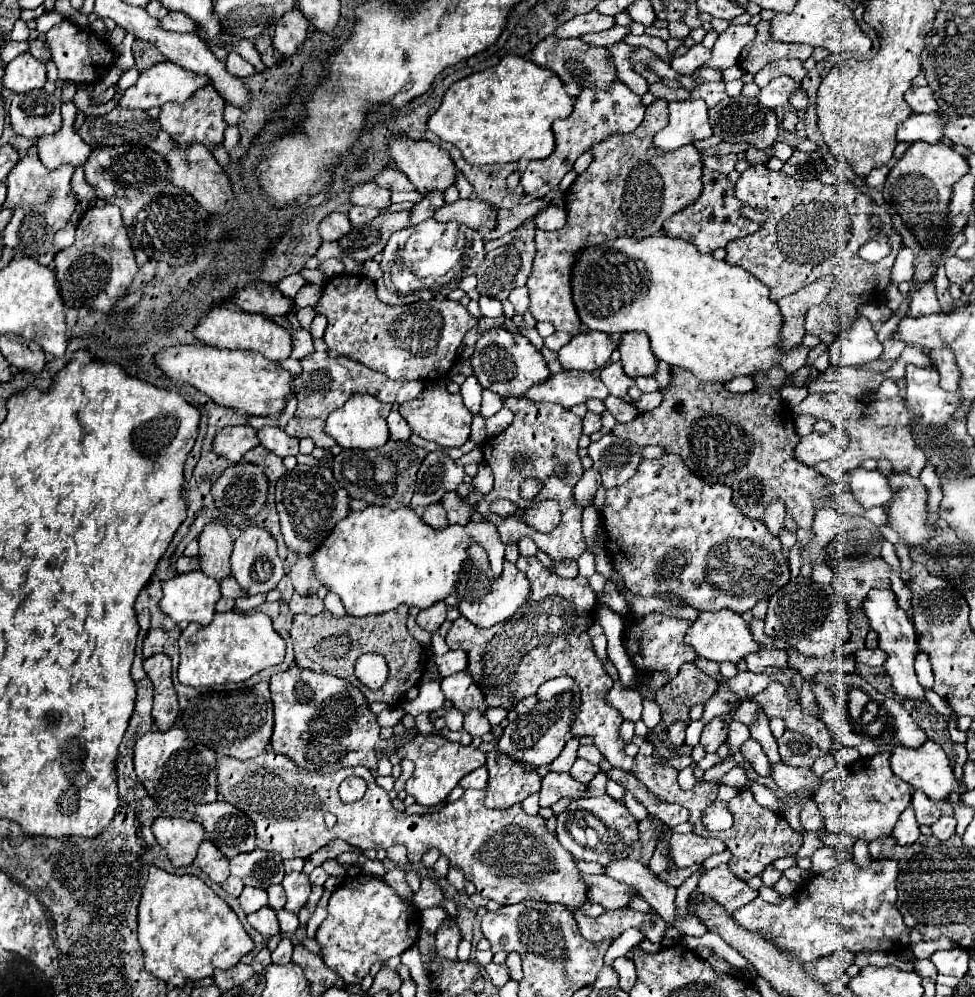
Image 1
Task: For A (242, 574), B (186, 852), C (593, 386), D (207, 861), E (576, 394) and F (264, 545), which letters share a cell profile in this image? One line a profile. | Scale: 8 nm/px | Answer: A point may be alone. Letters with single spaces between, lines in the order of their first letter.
A F
B
C E
D

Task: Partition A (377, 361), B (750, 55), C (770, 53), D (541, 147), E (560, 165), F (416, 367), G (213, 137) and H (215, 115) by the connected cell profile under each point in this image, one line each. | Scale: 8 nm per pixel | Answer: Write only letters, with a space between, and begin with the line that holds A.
A F
B C
D
E
G H

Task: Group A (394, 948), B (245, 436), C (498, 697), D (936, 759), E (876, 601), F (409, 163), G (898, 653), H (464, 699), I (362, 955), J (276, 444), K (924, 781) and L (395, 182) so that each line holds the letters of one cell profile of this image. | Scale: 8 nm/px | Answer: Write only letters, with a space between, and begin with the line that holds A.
A I
B
C
D K
E G
F
H
J
L

